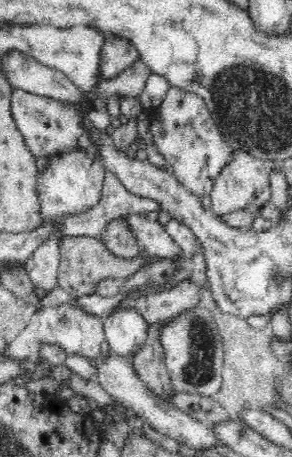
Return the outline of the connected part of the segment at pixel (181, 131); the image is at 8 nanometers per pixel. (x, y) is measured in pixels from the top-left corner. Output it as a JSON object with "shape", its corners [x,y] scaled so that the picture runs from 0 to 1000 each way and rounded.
{"shape":[[[582,188],[558,223],[514,247],[521,254],[514,284],[527,317],[582,361],[586,381],[620,405],[678,431],[716,427],[740,392],[753,385],[753,376],[791,354],[801,324],[764,302],[760,289],[750,287],[729,263],[729,249],[709,241],[705,223],[668,204]]]}

